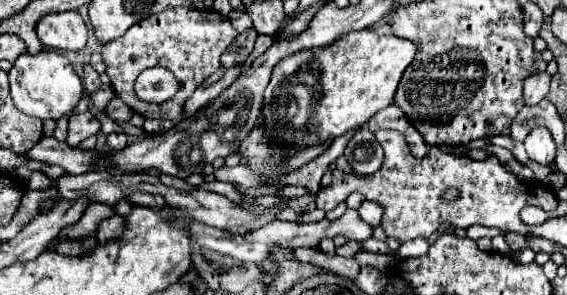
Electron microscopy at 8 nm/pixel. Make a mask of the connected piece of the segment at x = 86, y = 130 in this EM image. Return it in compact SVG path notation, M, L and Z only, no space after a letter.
M76 113L70 119L70 127L68 127L68 145L76 147L78 143L82 143L84 139L98 135L100 131L100 121L92 115L92 113Z

